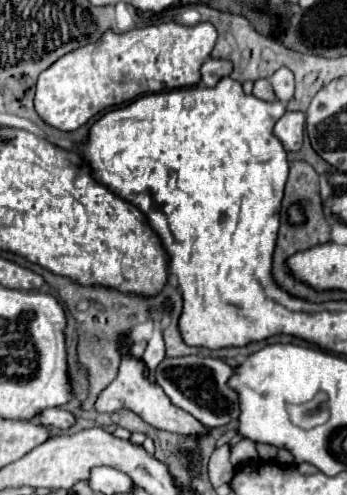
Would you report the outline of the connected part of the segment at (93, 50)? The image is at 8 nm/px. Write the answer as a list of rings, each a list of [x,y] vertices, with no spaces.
[[[164,22],[124,34],[106,30],[100,40],[64,54],[38,76],[36,112],[46,124],[72,132],[100,110],[132,102],[142,94],[196,86],[202,60],[210,56],[214,44],[216,30],[208,22],[196,26]]]

